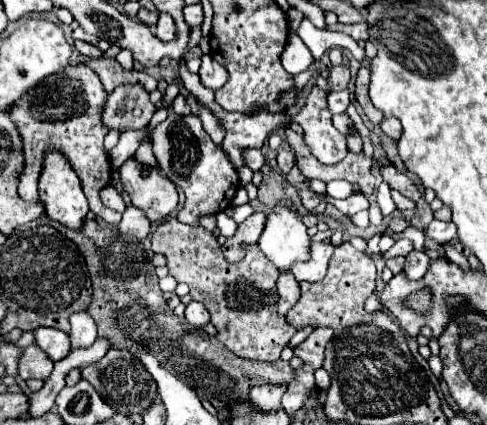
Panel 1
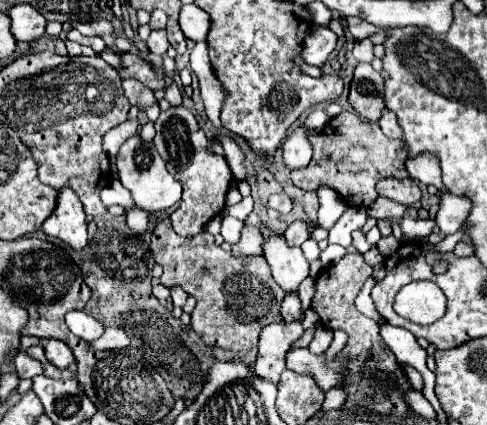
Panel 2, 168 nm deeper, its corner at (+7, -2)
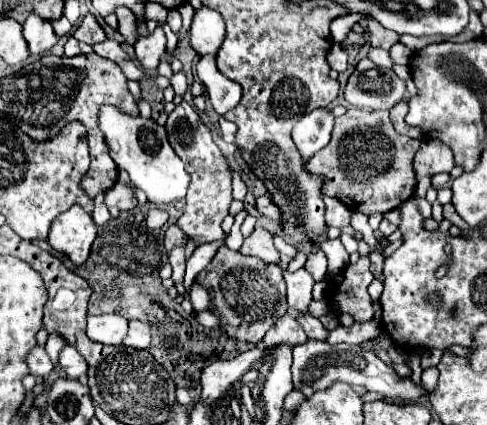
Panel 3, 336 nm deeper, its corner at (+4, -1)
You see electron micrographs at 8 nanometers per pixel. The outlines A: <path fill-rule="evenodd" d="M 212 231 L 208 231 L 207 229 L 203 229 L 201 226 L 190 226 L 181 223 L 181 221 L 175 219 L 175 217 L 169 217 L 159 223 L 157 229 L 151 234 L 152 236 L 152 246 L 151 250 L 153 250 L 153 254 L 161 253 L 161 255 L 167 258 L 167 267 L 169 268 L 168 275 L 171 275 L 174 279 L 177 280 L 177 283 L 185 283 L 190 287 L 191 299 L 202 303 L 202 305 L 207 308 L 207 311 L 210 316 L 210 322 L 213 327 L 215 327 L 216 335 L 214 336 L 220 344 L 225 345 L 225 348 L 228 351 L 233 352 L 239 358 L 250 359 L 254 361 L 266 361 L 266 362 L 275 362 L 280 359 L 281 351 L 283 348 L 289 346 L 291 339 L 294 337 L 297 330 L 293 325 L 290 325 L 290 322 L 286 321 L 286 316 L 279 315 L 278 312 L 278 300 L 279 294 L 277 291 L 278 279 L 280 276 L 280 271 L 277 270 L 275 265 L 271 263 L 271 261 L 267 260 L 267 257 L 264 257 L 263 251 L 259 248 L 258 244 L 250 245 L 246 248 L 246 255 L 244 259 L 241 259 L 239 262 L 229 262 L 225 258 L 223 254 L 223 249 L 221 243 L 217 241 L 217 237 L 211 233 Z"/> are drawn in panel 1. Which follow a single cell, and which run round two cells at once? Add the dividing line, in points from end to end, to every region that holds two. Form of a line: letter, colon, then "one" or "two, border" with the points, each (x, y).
A: one

